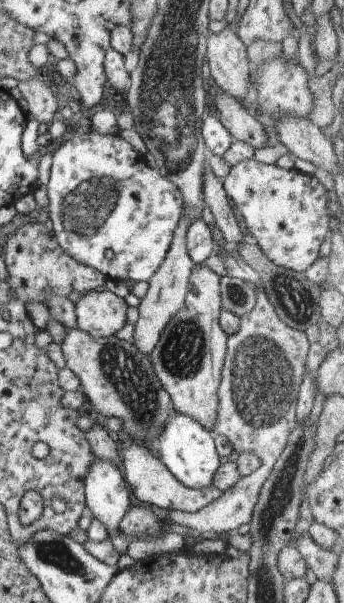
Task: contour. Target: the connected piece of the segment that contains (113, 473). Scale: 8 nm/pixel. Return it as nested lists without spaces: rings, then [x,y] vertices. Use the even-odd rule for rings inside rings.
[[[94,458],[84,481],[85,506],[106,529],[108,539],[120,533],[120,521],[130,505],[130,491],[116,465]]]

